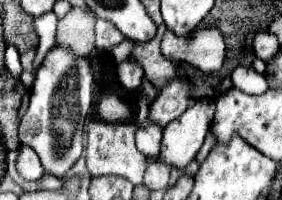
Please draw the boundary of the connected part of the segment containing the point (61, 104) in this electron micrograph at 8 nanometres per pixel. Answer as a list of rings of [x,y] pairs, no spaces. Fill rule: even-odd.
[[[62,47],[48,51],[32,85],[30,107],[20,121],[20,143],[32,147],[44,171],[58,179],[62,179],[82,155],[82,135],[86,115],[92,107],[92,89],[94,75],[86,57],[76,57]]]

